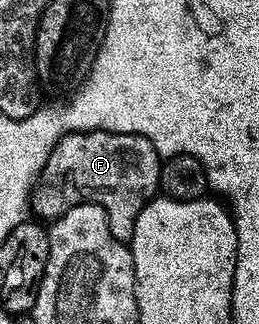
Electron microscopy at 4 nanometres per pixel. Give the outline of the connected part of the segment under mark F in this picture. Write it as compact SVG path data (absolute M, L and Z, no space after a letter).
M68 132L51 150L43 170L37 175L37 183L29 193L28 207L32 215L34 212L38 216L34 216L38 221L52 222L77 204L98 204L103 206L107 214L111 234L129 242L135 234L135 222L143 206L147 206L158 195L162 163L162 157L158 156L153 143L142 136L118 132Z

